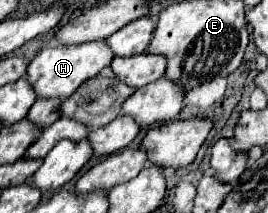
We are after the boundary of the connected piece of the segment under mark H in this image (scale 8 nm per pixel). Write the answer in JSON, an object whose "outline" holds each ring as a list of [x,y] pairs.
{"outline":[[[89,41],[83,45],[53,45],[43,49],[27,69],[29,83],[33,85],[37,97],[49,99],[49,97],[59,97],[67,99],[69,95],[75,93],[75,89],[89,77],[95,77],[101,69],[109,67],[113,61],[113,51],[109,51],[109,45],[105,41]]]}

